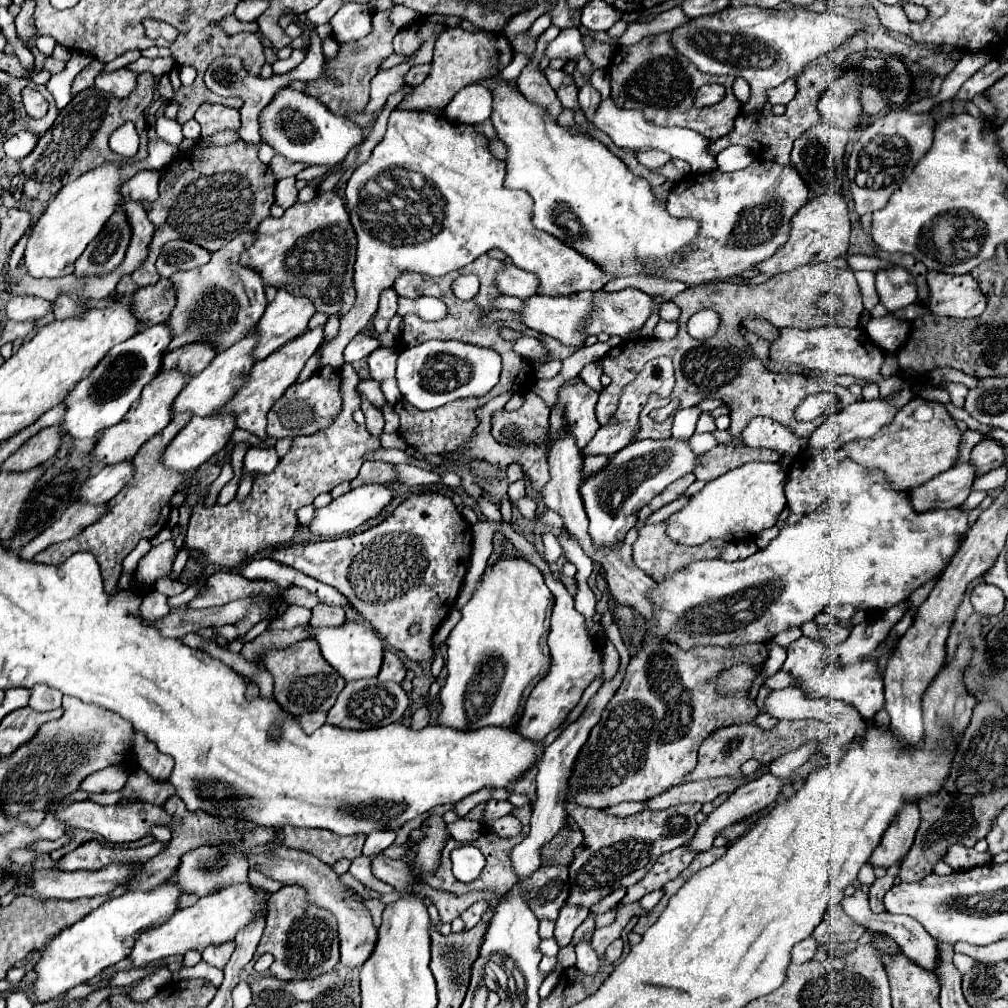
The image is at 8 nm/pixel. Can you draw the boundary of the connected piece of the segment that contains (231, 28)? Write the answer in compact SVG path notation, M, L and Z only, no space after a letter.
M234 15L226 16L222 22L221 27L228 34L236 34L242 31L260 32L260 28L256 22L243 23L240 22Z

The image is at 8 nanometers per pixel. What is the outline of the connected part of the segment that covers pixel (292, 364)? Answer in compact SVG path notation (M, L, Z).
M318 326L314 330L304 332L302 336L294 338L294 340L290 340L290 344L284 344L280 350L276 350L268 358L256 362L256 366L254 366L254 370L252 370L250 380L246 382L246 386L242 386L242 390L238 390L238 394L234 396L234 402L226 404L220 412L226 412L226 410L236 412L236 416L238 416L238 428L248 430L250 434L254 434L262 442L266 442L268 440L268 434L264 430L266 428L266 412L270 410L272 402L278 400L286 392L286 388L292 386L298 380L304 364L316 352L316 348L322 344L322 340L324 340L324 326Z

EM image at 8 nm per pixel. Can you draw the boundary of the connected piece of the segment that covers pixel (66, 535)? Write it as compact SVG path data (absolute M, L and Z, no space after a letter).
M82 500L74 502L72 506L66 508L66 512L52 526L48 526L42 534L38 534L32 542L28 542L22 548L20 558L32 560L34 554L48 548L50 544L74 538L86 526L98 522L98 518L102 518L106 512L108 512L108 502L106 504L88 504L88 502L82 502Z

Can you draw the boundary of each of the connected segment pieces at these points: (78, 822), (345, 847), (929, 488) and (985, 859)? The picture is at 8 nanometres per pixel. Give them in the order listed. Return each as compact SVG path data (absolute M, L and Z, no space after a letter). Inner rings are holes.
M82 800L82 802L72 802L68 808L58 810L58 818L64 820L66 826L98 832L100 836L104 836L112 844L140 840L140 838L150 834L152 826L168 826L170 830L174 828L172 816L162 806L144 804L144 802L134 802L132 806L124 808L124 806L118 806L118 804L114 804L114 806L100 806L100 804L94 804L90 800Z
M286 825L284 828L284 844L290 848L306 850L328 865L336 860L346 858L354 860L362 854L366 835L338 836L328 830L310 830L310 828L294 828Z
M972 462L956 464L950 470L938 474L930 482L910 490L914 510L926 512L932 508L962 506L976 480L976 466Z
M950 846L950 854L946 854L944 862L948 862L958 872L958 870L968 870L968 868L984 866L984 864L992 862L992 854L988 850L976 852L972 848L964 848L964 846Z

